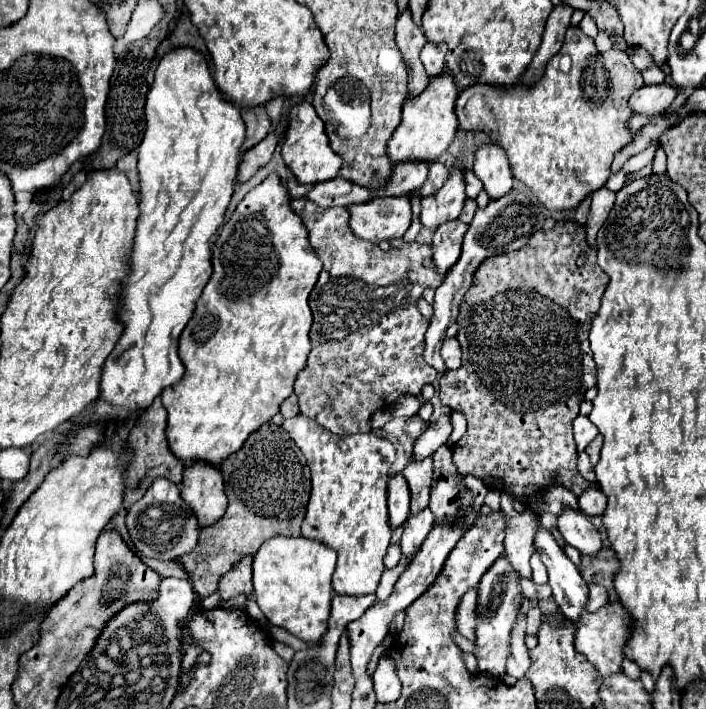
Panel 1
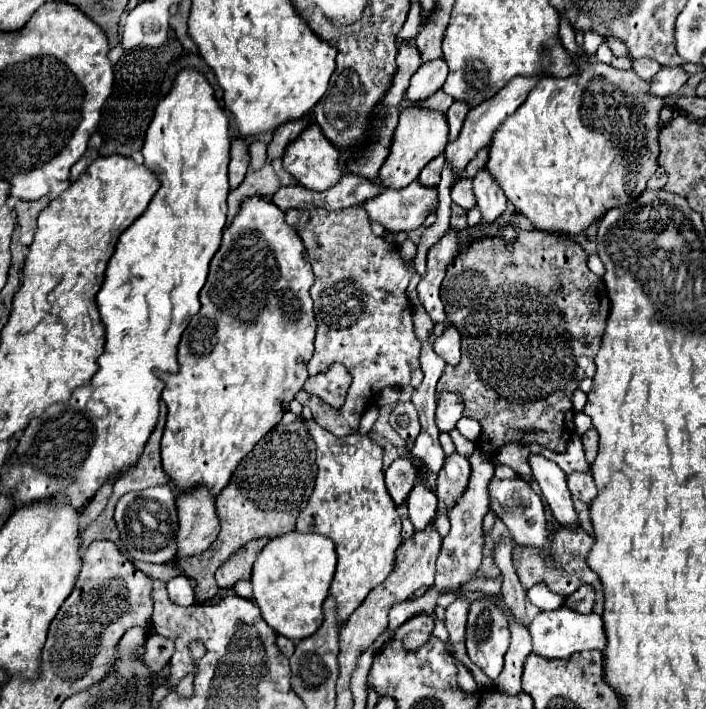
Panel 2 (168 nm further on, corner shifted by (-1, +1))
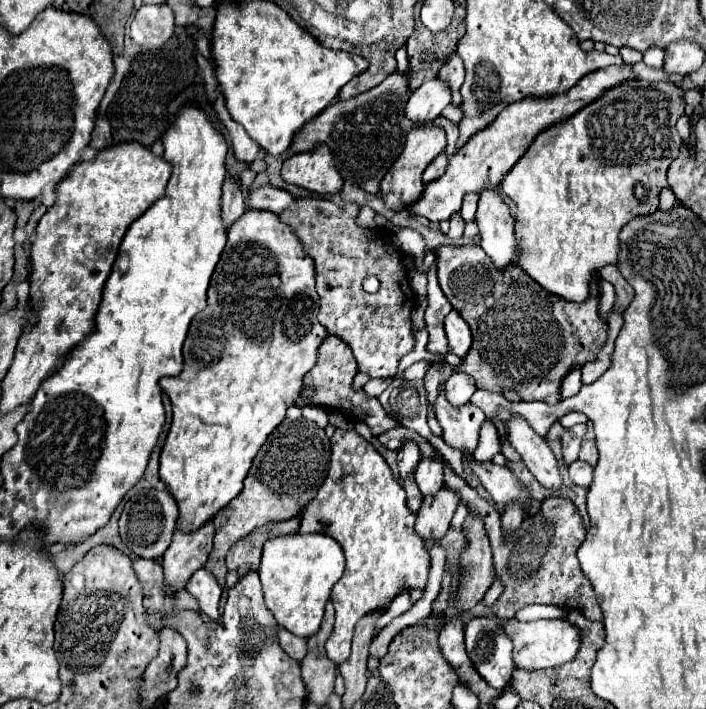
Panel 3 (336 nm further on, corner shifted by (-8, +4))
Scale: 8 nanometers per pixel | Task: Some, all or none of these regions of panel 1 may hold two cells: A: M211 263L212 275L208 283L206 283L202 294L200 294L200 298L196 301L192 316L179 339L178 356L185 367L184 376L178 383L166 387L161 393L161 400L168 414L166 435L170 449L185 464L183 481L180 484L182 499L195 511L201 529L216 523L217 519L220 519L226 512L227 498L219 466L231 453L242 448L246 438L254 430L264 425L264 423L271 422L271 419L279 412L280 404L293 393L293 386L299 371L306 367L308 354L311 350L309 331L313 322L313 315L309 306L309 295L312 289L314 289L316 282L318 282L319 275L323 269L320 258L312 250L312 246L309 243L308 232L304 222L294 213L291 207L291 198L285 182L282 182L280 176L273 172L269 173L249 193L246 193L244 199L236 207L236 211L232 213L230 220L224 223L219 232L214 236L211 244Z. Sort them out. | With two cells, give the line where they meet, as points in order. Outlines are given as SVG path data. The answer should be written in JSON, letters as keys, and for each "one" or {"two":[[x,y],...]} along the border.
{"A":{"two":[[185,466],[196,459],[201,459],[218,466]]}}

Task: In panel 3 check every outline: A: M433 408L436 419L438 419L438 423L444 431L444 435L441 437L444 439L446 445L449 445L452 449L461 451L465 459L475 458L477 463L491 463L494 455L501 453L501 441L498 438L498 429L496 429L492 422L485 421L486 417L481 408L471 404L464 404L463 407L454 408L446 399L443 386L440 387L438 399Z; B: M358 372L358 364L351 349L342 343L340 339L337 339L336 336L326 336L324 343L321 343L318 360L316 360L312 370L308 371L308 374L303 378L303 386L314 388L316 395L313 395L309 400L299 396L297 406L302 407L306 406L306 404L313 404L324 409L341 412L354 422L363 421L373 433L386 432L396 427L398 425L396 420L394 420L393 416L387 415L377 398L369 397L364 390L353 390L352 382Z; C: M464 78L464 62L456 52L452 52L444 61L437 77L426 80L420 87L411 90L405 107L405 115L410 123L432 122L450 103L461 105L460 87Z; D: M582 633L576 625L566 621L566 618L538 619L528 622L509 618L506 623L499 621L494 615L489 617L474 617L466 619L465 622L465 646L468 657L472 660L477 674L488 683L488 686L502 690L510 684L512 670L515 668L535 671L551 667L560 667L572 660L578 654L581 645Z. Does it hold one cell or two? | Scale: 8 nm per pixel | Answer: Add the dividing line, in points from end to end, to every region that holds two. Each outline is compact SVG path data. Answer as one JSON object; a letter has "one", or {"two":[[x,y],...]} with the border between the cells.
{"A":{"two":[[485,421],[479,429],[478,442],[470,455],[471,457]]},"B":"one","C":{"two":[[438,76],[450,86],[451,100],[453,102]]},"D":{"two":[[503,623],[503,629],[512,642],[511,659],[515,667]]}}

